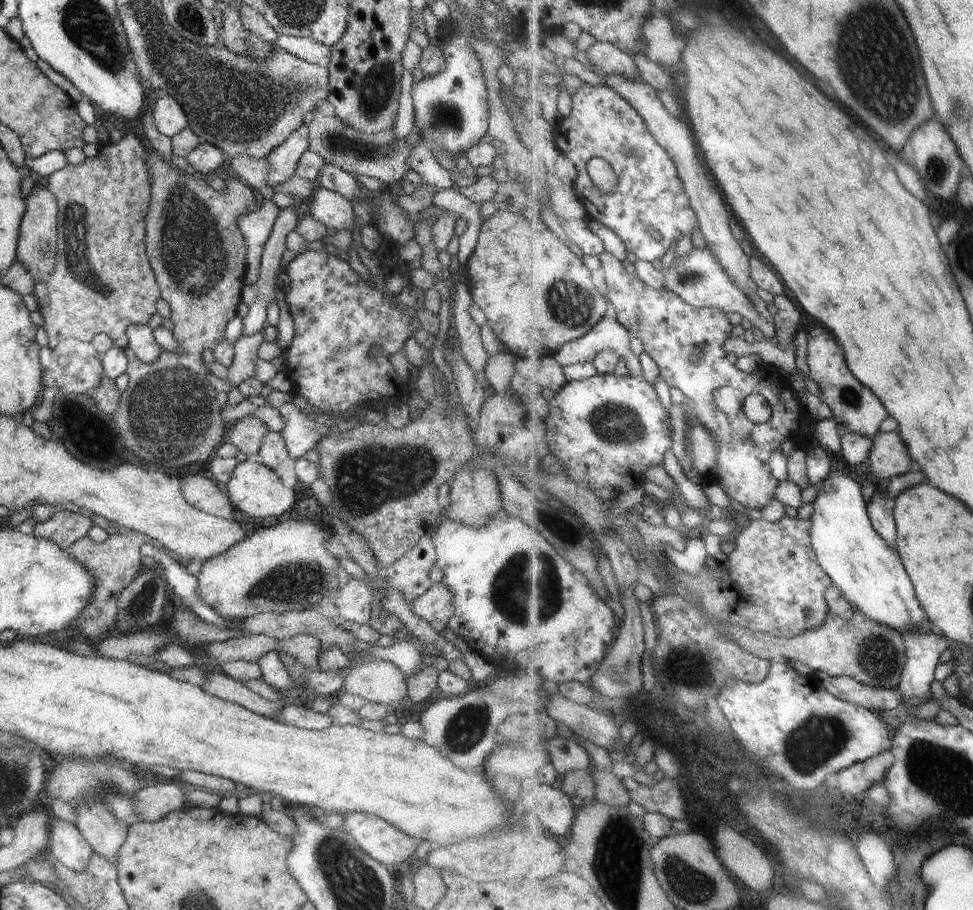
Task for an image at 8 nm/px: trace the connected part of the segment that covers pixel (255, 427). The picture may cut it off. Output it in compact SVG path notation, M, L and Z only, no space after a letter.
M244 417L227 426L225 440L236 446L249 459L255 459L267 432L268 428L259 418Z

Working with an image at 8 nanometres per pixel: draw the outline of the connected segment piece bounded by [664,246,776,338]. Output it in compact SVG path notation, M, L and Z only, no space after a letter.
M706 246L704 250L696 249L684 260L675 259L674 264L664 271L666 276L666 288L679 294L688 304L695 307L719 308L724 312L738 312L743 315L751 324L760 329L764 336L774 338L776 336L775 323L768 322L756 309L750 297L733 282L728 271L722 266L721 260L711 247Z

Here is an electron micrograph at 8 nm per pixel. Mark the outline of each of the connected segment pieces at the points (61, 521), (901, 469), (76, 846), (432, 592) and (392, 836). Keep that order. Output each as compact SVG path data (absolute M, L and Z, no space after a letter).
M59 508L50 520L36 523L32 534L44 540L53 541L55 545L67 551L75 540L85 537L88 530L94 526L94 522L90 519L86 515L63 511Z
M890 432L875 438L871 454L872 472L878 479L890 480L908 474L914 458L902 440L900 432Z
M53 813L49 816L48 850L64 865L73 871L83 871L88 864L93 848L72 824Z
M444 581L432 584L432 586L413 602L413 613L421 619L440 620L445 624L455 613L451 590Z
M345 813L342 829L368 856L394 871L396 866L411 861L418 845L414 837L373 814Z

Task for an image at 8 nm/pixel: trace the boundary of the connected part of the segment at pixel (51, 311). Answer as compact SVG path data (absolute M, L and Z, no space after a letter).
M128 134L118 143L108 143L100 146L99 153L96 157L86 158L85 161L78 166L68 163L62 170L54 172L48 176L47 189L54 195L57 200L57 262L54 272L44 280L46 290L48 291L49 306L45 309L40 308L39 311L44 318L44 328L49 336L49 347L56 348L63 340L74 337L78 340L90 343L91 340L100 333L106 333L114 342L116 347L125 349L129 346L129 340L126 334L126 329L130 325L146 325L151 316L156 314L156 302L161 298L161 290L158 281L155 279L154 271L149 263L149 258L145 247L145 218L149 211L151 203L151 188L150 177L147 165L147 152L140 143L140 139L134 134Z

